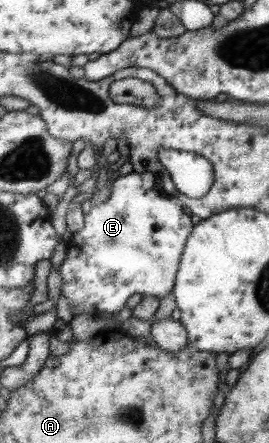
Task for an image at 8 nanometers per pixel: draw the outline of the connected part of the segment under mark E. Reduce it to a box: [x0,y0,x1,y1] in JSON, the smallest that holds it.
[59,171,194,314]

